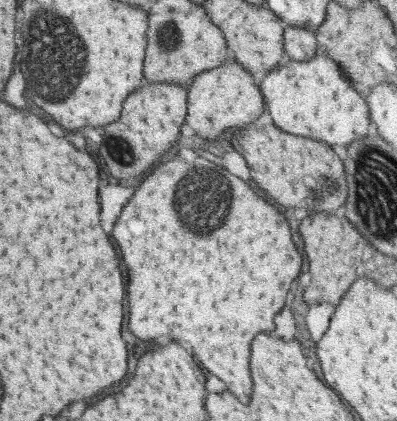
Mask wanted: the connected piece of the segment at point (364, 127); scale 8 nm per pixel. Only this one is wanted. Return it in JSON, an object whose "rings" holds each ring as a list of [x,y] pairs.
{"rings":[[[327,54],[309,60],[286,60],[263,76],[260,88],[274,125],[288,134],[320,140],[330,146],[348,146],[368,132],[368,106],[352,88],[350,79]]]}

